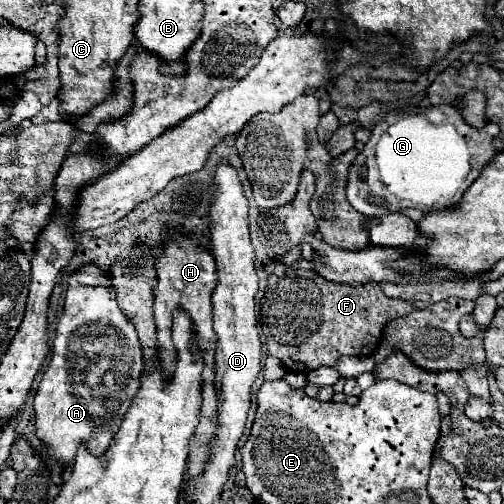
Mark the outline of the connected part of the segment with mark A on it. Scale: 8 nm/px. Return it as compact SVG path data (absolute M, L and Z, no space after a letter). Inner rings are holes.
M85 264L71 272L51 362L43 370L33 400L37 436L63 466L75 458L81 442L87 444L93 456L101 456L107 450L129 402L139 390L141 358L135 326L119 308L111 274L97 264Z

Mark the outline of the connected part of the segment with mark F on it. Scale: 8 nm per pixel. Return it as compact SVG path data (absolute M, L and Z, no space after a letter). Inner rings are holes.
M277 264L275 266L275 272L269 276L269 282L267 282L267 290L263 294L263 300L261 300L261 328L263 328L263 336L267 338L267 348L269 348L269 354L279 358L281 364L287 368L287 370L295 370L295 372L309 372L309 370L315 370L319 366L333 366L337 362L339 356L371 356L381 340L383 340L383 328L389 320L393 318L399 318L399 316L405 316L413 310L413 304L407 302L407 300L399 300L399 298L387 298L379 286L347 286L347 284L337 284L337 282L329 282L325 278L321 278L317 272L313 270L303 270L303 268L295 268L295 266L281 266Z

